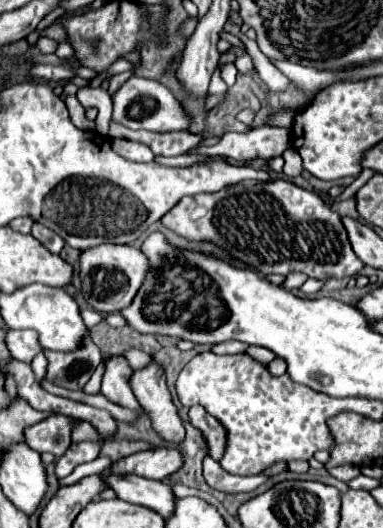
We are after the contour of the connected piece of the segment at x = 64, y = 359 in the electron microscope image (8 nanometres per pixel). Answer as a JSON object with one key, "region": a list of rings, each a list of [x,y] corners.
{"region":[[[89,338],[89,346],[85,344],[85,346],[77,348],[77,350],[73,350],[73,352],[43,350],[43,354],[45,354],[47,362],[49,362],[47,364],[47,380],[61,386],[61,388],[67,388],[67,390],[81,390],[87,384],[87,380],[91,378],[91,374],[95,372],[95,368],[99,366],[99,362],[103,360],[99,348],[91,342],[91,338]]]}

